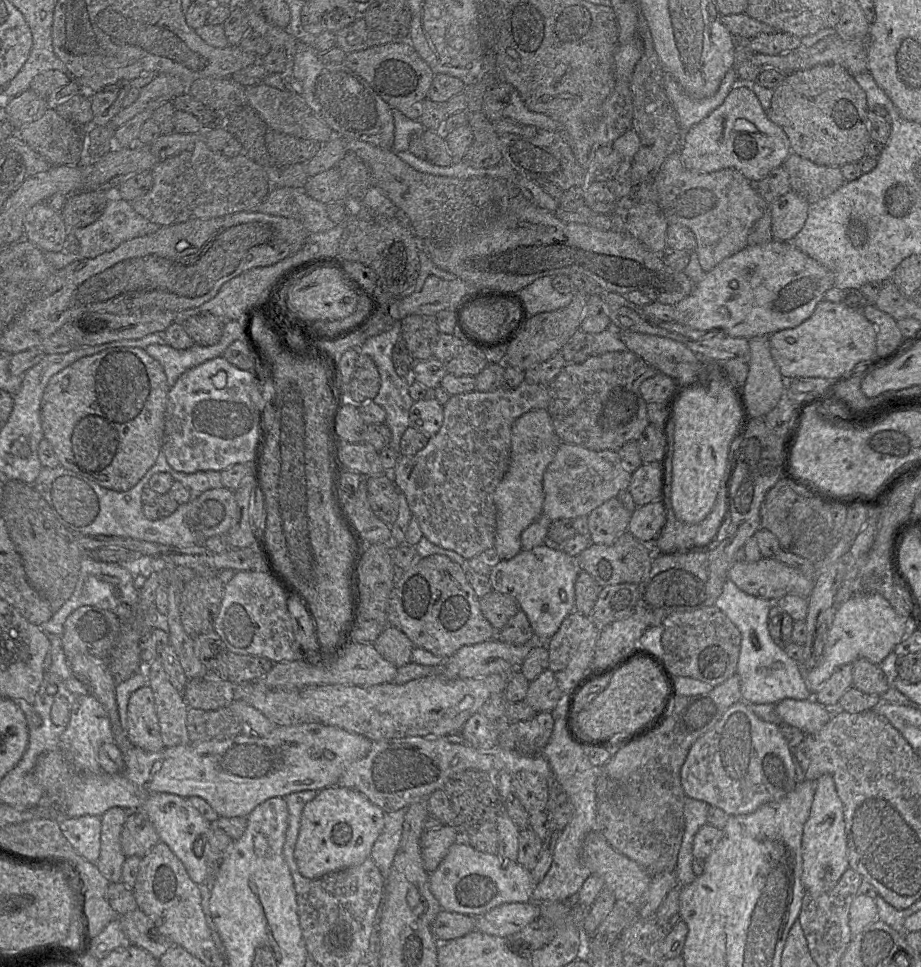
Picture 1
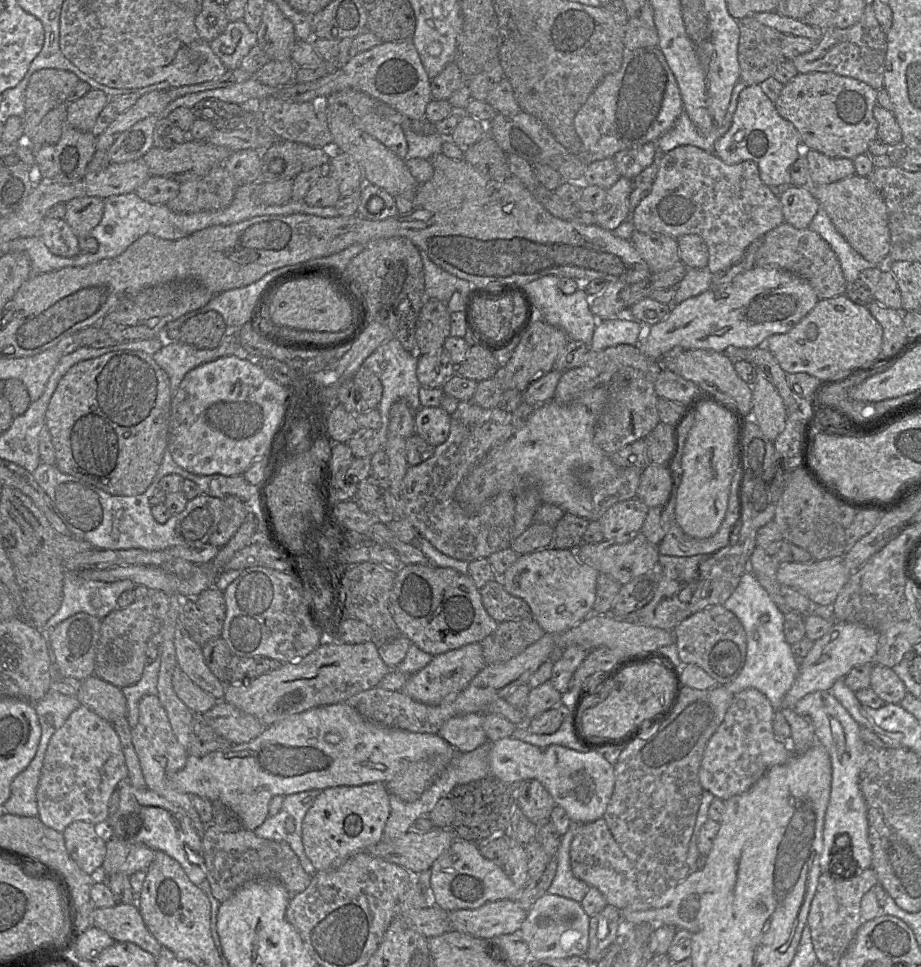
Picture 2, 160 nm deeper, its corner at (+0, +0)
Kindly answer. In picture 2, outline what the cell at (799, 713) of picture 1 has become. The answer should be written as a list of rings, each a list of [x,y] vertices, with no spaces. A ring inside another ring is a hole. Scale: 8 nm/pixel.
[[[829,690],[807,694],[796,703],[794,711],[812,722],[816,742],[825,748],[831,762],[832,781],[824,818],[820,871],[821,873],[828,872],[829,847],[833,847],[835,838],[841,834],[848,835],[849,843],[844,841],[840,848],[838,845],[834,848],[834,853],[831,854],[831,863],[833,855],[833,867],[839,865],[839,870],[843,872],[853,871],[856,868],[871,868],[872,848],[869,841],[867,805],[859,787],[861,755],[865,744],[860,735],[861,726]]]

